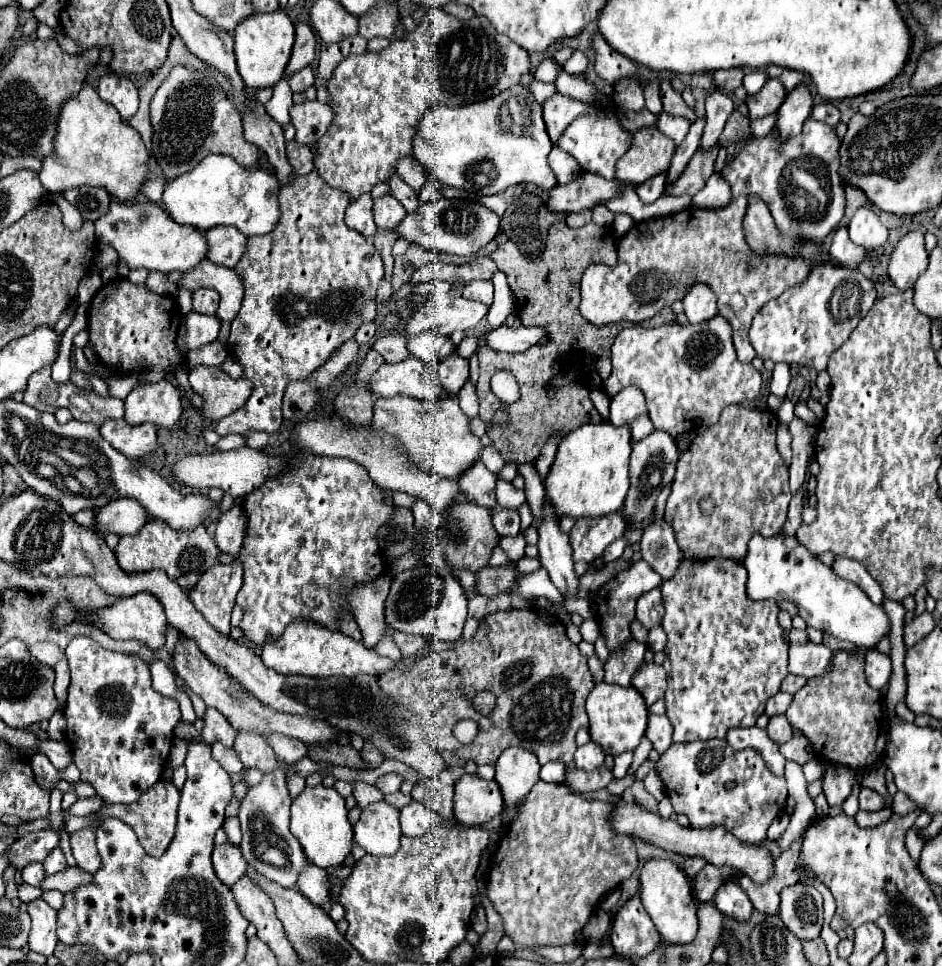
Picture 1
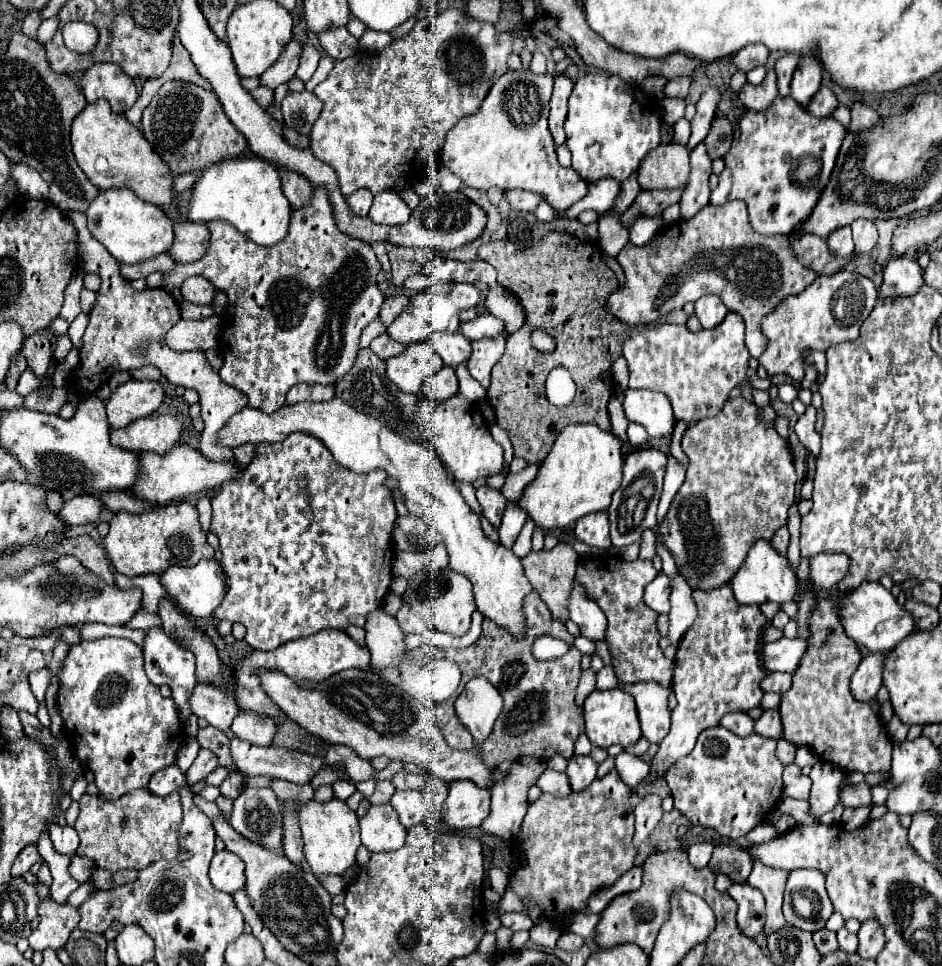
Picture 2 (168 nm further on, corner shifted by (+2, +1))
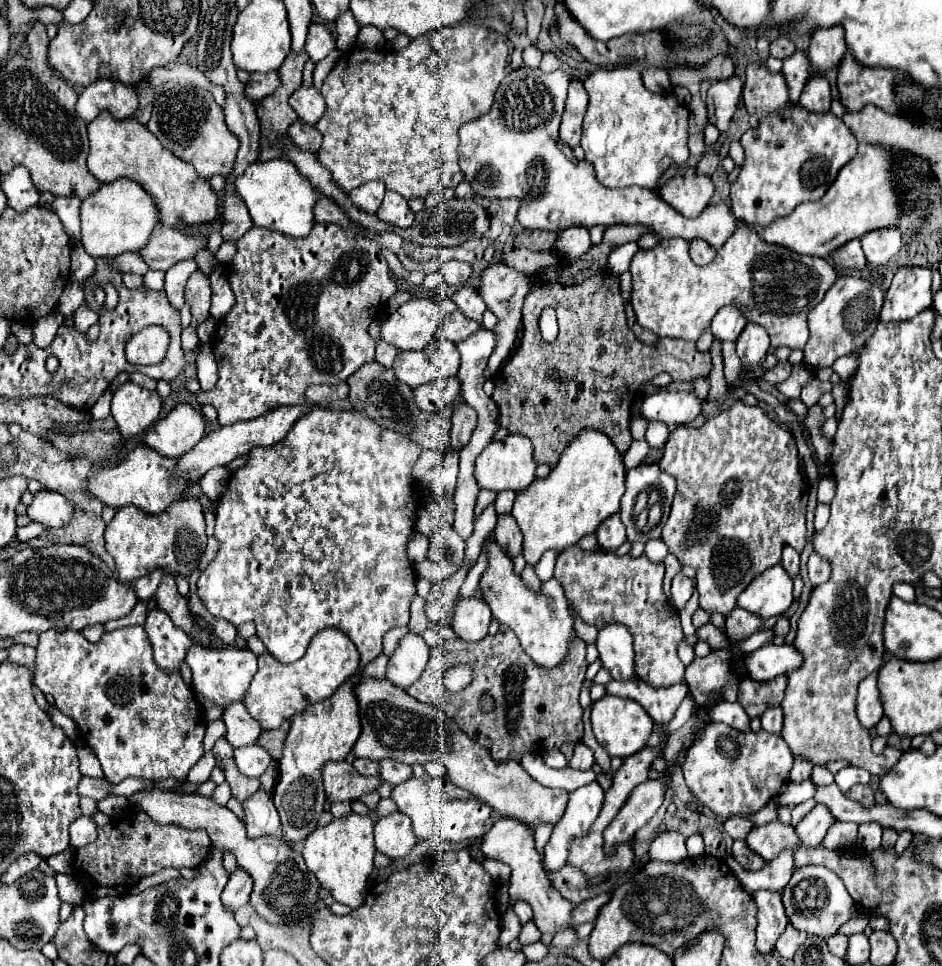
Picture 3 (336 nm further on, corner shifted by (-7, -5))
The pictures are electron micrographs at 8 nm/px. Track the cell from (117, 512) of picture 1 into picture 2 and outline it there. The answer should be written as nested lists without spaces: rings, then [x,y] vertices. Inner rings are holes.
[[[75,495],[71,499],[65,499],[55,515],[67,525],[85,525],[101,521],[101,511],[103,503],[97,501],[93,495]]]

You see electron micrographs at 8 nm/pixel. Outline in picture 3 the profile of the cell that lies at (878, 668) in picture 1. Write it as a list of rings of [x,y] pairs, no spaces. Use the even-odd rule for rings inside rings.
[[[874,671],[872,675],[868,675],[860,681],[856,713],[858,713],[858,721],[868,729],[872,729],[884,715],[880,691],[878,691],[878,671]]]

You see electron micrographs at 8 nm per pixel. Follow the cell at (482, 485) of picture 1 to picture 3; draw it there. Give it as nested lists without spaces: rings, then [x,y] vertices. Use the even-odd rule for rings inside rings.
[[[510,513],[498,515],[494,539],[502,549],[506,549],[506,553],[510,553],[510,557],[516,557],[522,551],[522,531]]]

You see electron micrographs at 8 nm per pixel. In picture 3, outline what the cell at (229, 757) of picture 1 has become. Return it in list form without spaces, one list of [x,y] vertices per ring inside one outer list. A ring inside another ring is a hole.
[[[208,751],[208,753],[204,753],[202,759],[192,767],[192,771],[188,773],[186,779],[188,779],[190,783],[200,785],[200,783],[208,781],[208,777],[210,777],[210,773],[212,773],[214,767],[216,767],[216,757],[214,757],[212,751]]]

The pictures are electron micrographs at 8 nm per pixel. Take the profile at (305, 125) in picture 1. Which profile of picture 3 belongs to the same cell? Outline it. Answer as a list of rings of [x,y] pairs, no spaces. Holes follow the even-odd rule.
[[[300,87],[298,91],[292,93],[290,97],[290,107],[296,111],[296,115],[308,123],[308,125],[316,125],[318,119],[322,117],[322,113],[326,111],[326,101],[320,95],[320,91],[316,91],[314,87]]]

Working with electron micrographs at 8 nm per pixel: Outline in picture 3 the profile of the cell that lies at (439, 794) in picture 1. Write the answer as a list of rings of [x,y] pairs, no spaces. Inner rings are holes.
[[[384,759],[384,761],[380,761],[380,777],[384,781],[388,781],[390,785],[400,785],[412,777],[412,767],[406,763],[400,763],[400,761]]]

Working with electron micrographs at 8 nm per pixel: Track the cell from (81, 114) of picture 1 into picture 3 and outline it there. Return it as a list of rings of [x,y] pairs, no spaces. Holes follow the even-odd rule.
[[[102,111],[88,125],[90,153],[88,153],[88,169],[90,173],[102,181],[112,183],[116,179],[128,177],[140,183],[156,201],[160,209],[160,219],[164,225],[196,225],[214,221],[218,215],[216,193],[210,189],[208,181],[200,179],[186,161],[174,157],[170,151],[160,147],[158,139],[136,119],[114,119],[110,111]]]

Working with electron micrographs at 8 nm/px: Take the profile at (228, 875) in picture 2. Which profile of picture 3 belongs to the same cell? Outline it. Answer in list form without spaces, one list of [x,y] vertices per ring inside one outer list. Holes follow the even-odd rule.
[[[236,867],[236,871],[232,871],[228,875],[228,883],[224,887],[224,893],[222,893],[222,903],[236,911],[238,907],[246,905],[250,901],[250,893],[252,893],[252,877],[242,869],[242,867]]]

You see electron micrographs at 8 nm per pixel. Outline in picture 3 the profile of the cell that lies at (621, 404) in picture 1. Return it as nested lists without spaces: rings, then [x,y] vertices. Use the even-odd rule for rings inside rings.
[[[688,391],[680,393],[654,393],[648,395],[642,403],[642,415],[648,421],[660,421],[668,425],[670,431],[674,431],[680,425],[688,425],[700,415],[702,403],[694,399]]]

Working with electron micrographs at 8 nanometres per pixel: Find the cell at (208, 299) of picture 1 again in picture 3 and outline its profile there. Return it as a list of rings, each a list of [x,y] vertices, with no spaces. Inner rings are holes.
[[[196,271],[186,283],[186,303],[192,307],[192,325],[198,327],[202,321],[208,319],[210,311],[210,279]]]

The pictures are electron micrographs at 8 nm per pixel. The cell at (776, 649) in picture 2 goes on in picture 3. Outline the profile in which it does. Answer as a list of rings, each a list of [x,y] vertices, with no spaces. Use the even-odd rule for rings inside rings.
[[[764,645],[746,655],[750,679],[768,681],[778,675],[796,671],[802,665],[802,655],[792,645]]]

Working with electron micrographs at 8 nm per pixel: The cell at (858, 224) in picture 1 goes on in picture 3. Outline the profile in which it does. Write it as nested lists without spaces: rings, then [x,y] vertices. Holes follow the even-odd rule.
[[[874,229],[862,237],[862,249],[872,265],[888,263],[900,251],[900,231],[898,229]]]

